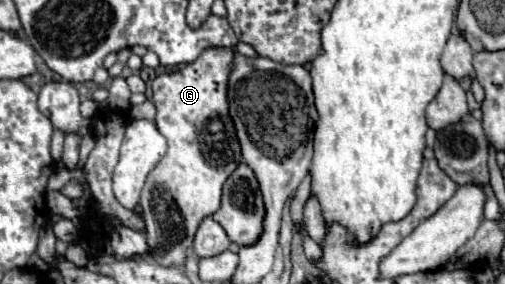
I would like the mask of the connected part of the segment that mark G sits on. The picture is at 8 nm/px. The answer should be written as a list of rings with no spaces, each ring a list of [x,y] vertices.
[[[205,49],[197,61],[185,65],[181,71],[175,71],[171,75],[159,75],[153,79],[153,103],[157,107],[155,125],[159,133],[167,139],[169,151],[165,157],[157,163],[157,167],[149,173],[147,183],[141,191],[141,215],[145,221],[145,239],[149,241],[149,253],[147,257],[161,267],[171,265],[183,265],[187,259],[187,251],[193,245],[195,231],[199,223],[213,215],[219,209],[221,203],[221,187],[227,181],[227,177],[237,169],[237,165],[243,161],[239,141],[235,135],[233,121],[227,113],[227,75],[231,71],[235,49]]]

